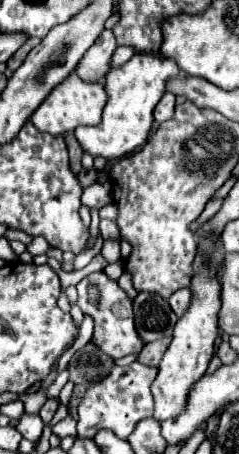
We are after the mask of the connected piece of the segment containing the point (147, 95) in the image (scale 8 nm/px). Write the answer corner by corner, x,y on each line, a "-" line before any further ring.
135,54
123,66
117,66
107,72
105,76
105,92
107,104
103,108
103,118
93,128
75,130
75,138
79,140
81,148
91,156
103,156
109,162
135,152
149,136
153,124
153,108
161,100
167,90
167,80
179,76
179,66
171,58
163,58
157,54

